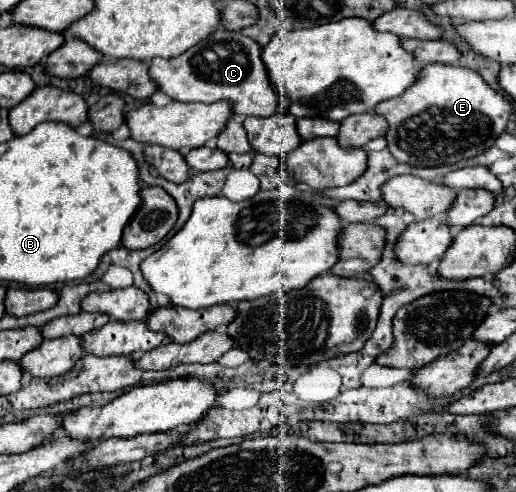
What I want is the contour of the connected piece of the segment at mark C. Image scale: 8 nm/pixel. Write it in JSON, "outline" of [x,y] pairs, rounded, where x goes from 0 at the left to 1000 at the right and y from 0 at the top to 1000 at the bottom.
{"outline":[[[430,53],[341,118],[298,118],[287,134],[287,150],[302,167],[306,183],[333,203],[399,211],[438,203],[446,207],[450,236],[516,240],[531,236],[547,211],[543,191],[519,163],[504,118],[504,93],[488,77],[477,77],[465,65],[442,65]]]}

